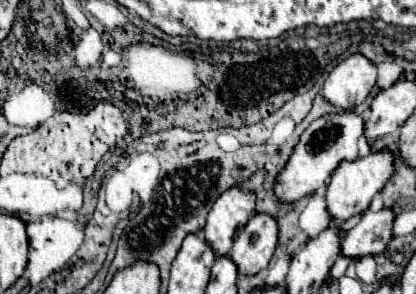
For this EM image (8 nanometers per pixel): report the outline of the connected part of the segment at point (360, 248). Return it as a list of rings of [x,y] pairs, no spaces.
[[[383,207],[381,211],[365,211],[361,221],[343,237],[343,255],[363,257],[383,253],[393,239],[393,223],[395,213],[389,207]]]

